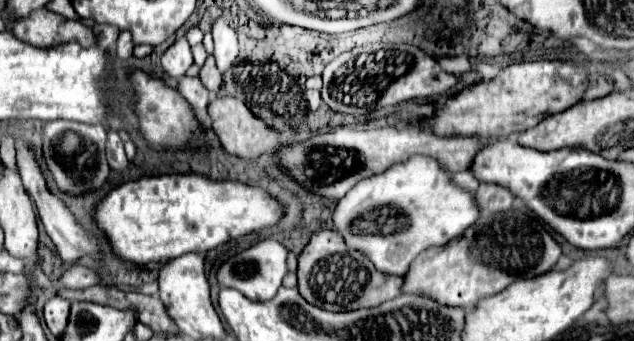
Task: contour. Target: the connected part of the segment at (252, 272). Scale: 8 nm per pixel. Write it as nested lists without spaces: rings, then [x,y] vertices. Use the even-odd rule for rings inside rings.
[[[262,240],[256,246],[240,252],[240,254],[232,256],[228,262],[224,262],[218,270],[218,282],[220,282],[220,286],[240,290],[250,300],[260,300],[260,302],[272,300],[276,296],[278,288],[282,286],[282,280],[288,274],[286,258],[288,258],[288,250],[280,242]]]

